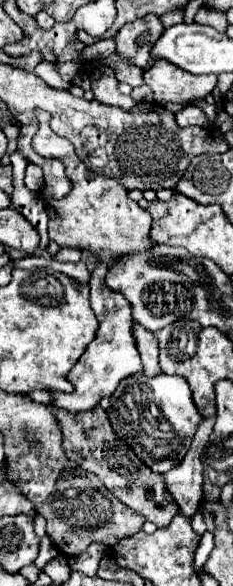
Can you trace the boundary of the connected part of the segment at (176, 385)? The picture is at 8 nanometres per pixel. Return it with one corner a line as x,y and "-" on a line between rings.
137,373
123,379
117,391
111,395
111,407
107,409
107,413
115,433
125,439
137,453
137,457
141,457
141,461
157,473
165,473
181,461
179,449
183,447
185,453
197,425
203,419
193,405
187,381
183,377
165,373
159,373
155,377

